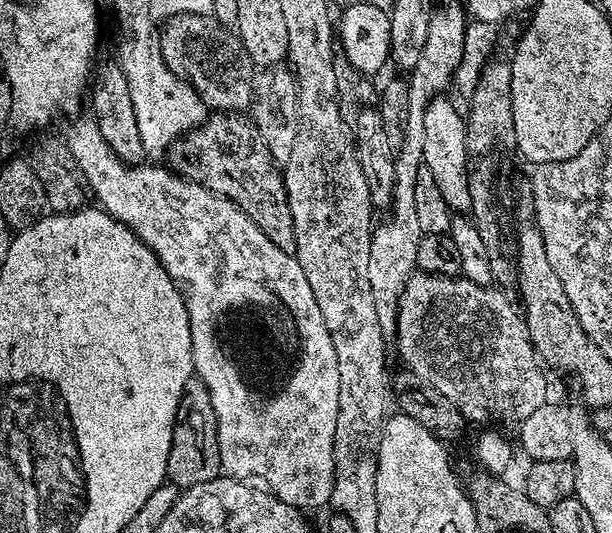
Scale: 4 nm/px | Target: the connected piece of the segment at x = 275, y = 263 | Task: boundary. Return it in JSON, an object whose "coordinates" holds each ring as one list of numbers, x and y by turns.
{"coordinates":[[84,114,80,120,75,120,71,124,71,129,65,133,65,141,69,150,72,151,73,157,77,160,77,166,84,176,90,195,99,199,96,200,101,205,103,211,108,212,112,218,119,220,129,230,133,230,133,234,137,234,137,238,141,238,141,242,145,242,145,246,149,246,149,250,153,250,153,254,165,266,165,270,169,274,169,278,173,278,173,282,179,287,183,293,183,300,187,304,187,313,189,314,189,322,191,323,191,337,193,338,193,366,195,367,194,375,197,377,198,383,207,387,209,398,213,402,213,410,217,418,217,442,219,443,219,467,226,475,234,476,235,479,244,482,254,481,256,476,259,481,265,485,266,491,272,492,278,500,285,502,289,506,300,510,308,510,307,508,319,508,330,505,331,495,333,494,333,480,335,478,335,463,333,462,333,434,337,430,337,406,339,405,339,391,341,390,341,374,337,374,337,350,333,350,333,338,329,338,329,330,325,326,325,318,321,318,321,306,317,306,317,298,313,298,313,289,309,286,309,278,305,278,305,270,301,270,301,266,297,262,294,254,281,250,281,246,277,246,273,242,269,242,267,235,260,230,257,225,252,222,232,200,227,200,224,196,217,195,207,188,201,187,199,184,193,184,190,180,176,174,170,167,158,168,159,164,155,162,144,162,142,164,126,164,121,162,121,158,117,158,117,154,113,154,113,150,109,150,109,142,105,142,105,138,101,138,101,130,97,130,94,119,90,115]]}

